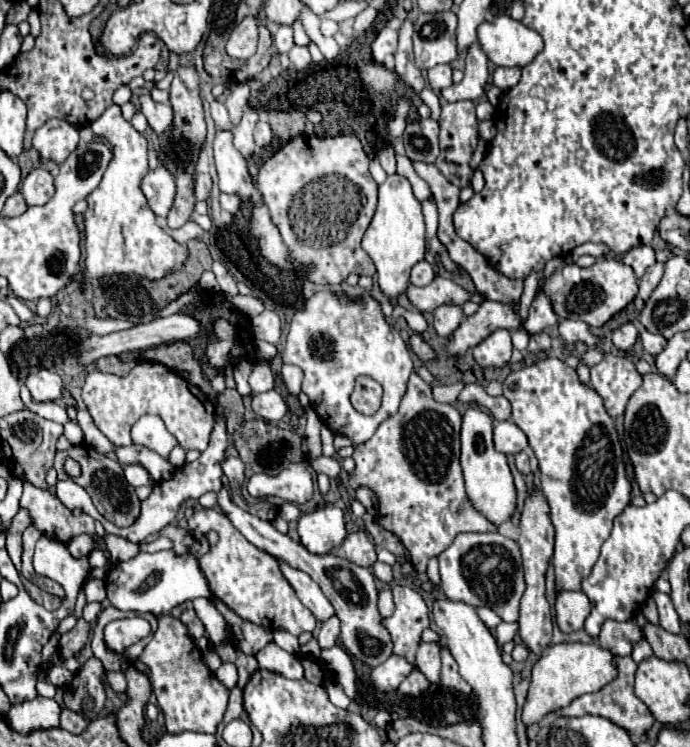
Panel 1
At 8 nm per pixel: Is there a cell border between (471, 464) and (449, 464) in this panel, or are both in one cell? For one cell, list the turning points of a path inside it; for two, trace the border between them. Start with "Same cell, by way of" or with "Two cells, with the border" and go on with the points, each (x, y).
Two cells, with the border (459, 453), (460, 463)

